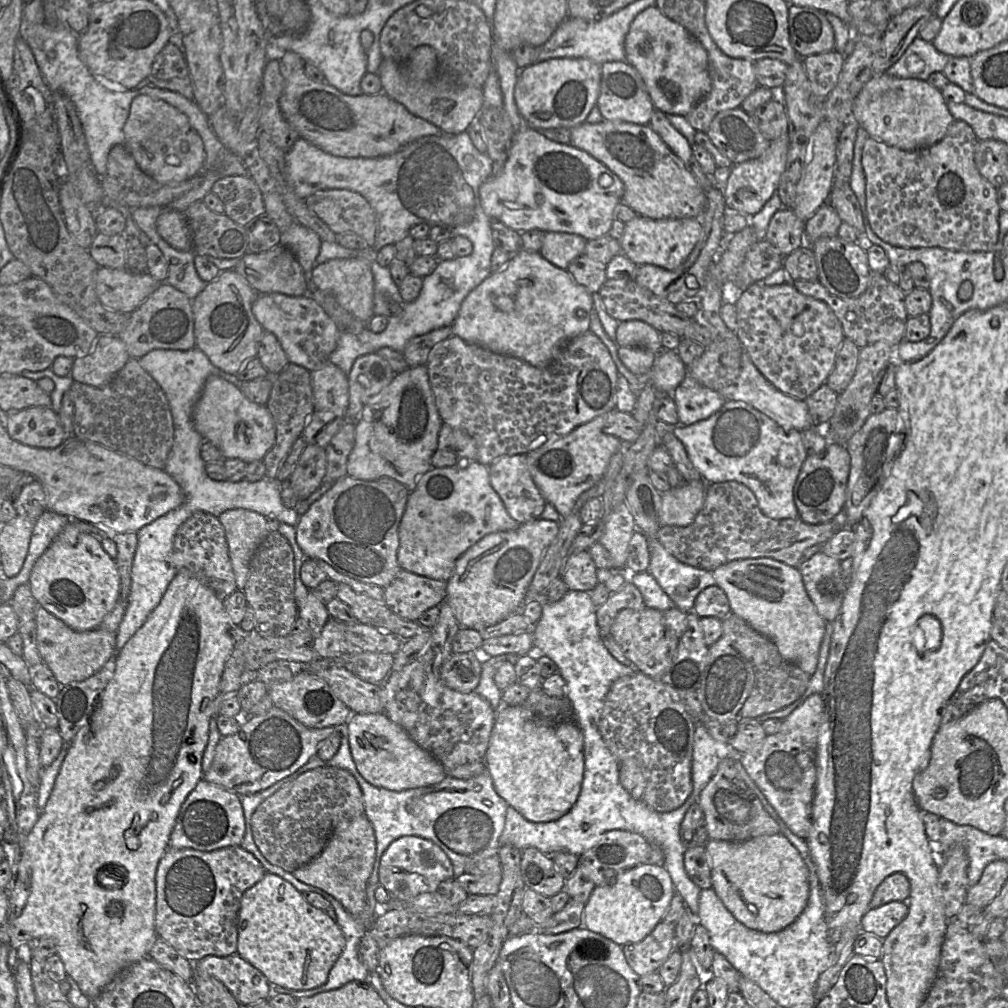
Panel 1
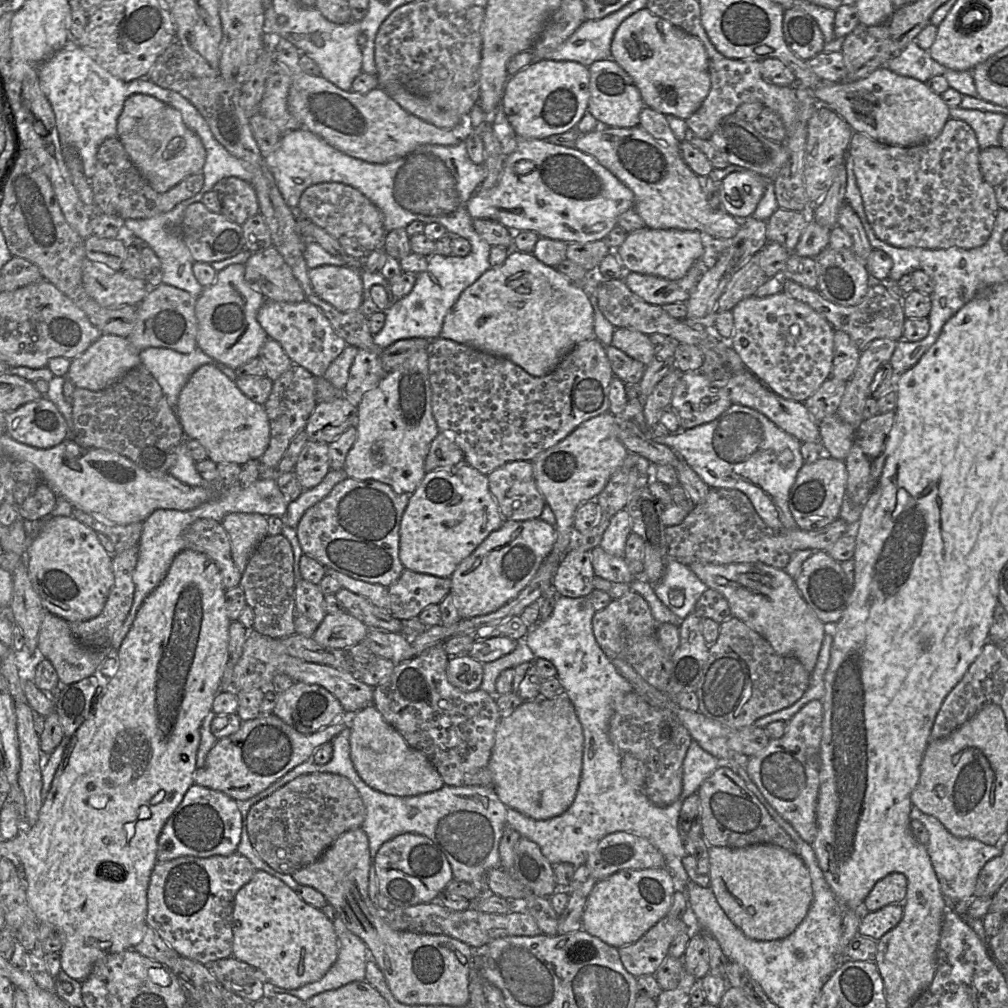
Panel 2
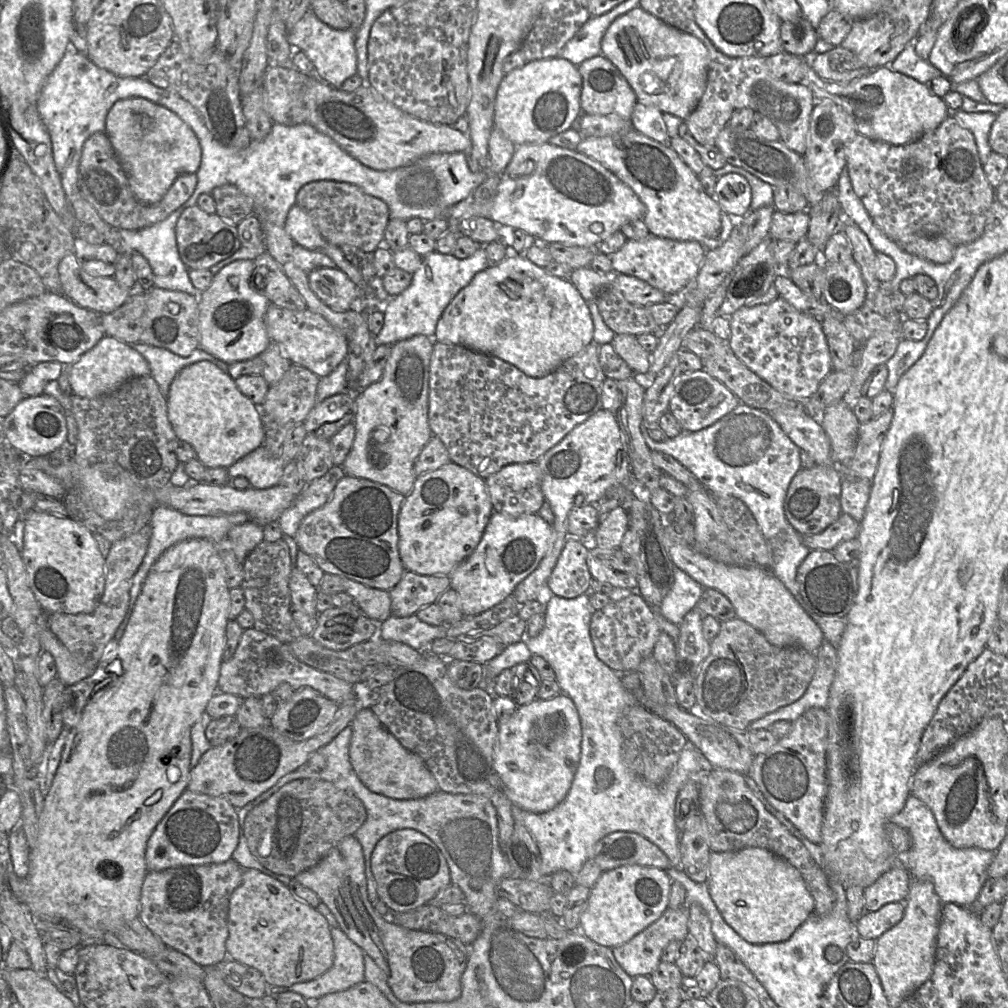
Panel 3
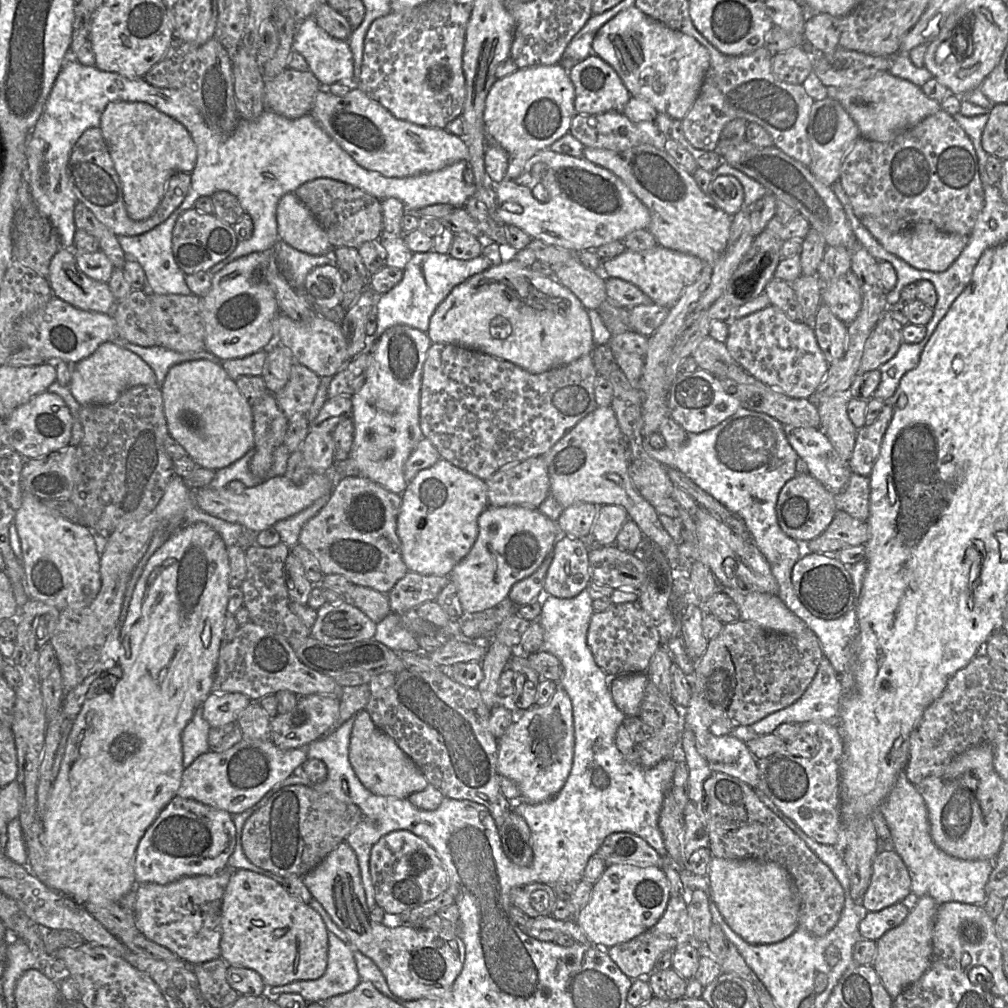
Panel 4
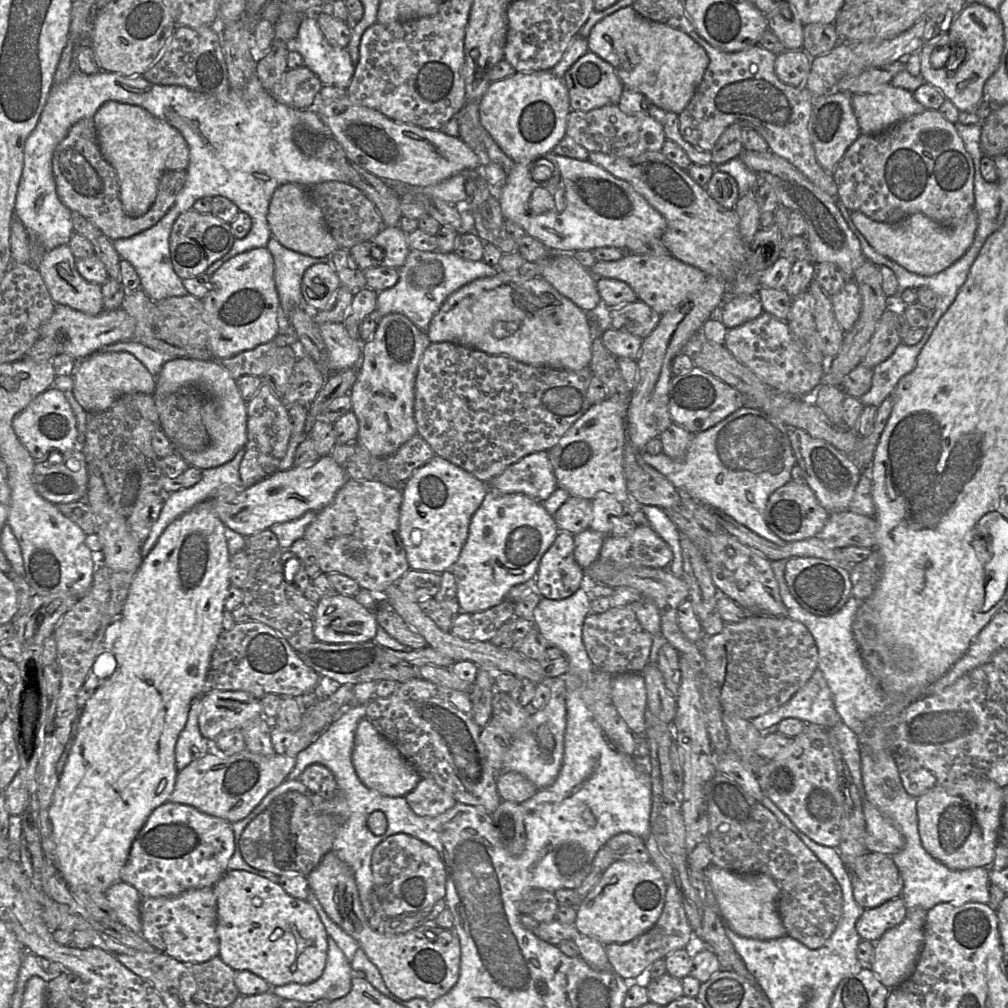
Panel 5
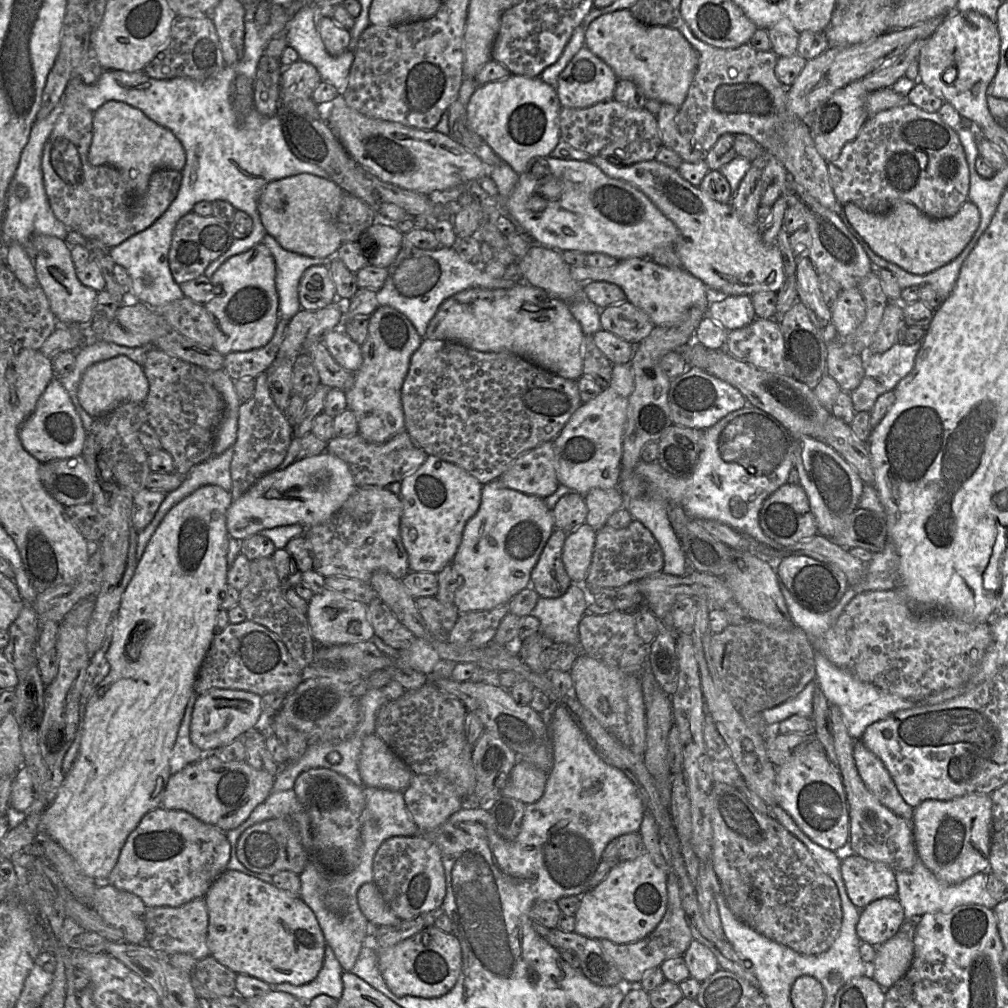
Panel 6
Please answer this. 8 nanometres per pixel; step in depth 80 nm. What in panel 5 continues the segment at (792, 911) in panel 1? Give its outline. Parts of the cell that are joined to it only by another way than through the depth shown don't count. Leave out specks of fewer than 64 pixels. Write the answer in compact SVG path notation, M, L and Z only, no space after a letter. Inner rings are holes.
M712 864L704 872L722 920L735 933L757 940L770 940L786 935L777 910L779 888L770 876L765 874L741 876Z

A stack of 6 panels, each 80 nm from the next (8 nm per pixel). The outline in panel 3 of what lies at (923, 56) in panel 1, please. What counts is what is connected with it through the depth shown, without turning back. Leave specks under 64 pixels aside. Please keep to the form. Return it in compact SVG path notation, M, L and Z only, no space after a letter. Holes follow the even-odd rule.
M913 42L908 43L888 66L893 71L909 76L920 83L926 83L941 75L928 59L922 59L916 54Z

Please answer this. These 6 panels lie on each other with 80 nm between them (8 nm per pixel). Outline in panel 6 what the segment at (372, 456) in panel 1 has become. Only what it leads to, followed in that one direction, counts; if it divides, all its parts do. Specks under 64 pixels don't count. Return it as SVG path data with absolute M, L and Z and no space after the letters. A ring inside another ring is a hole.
M378 306L371 314L367 338L361 345L362 364L354 374L353 387L346 393L348 408L353 411L358 423L358 434L367 442L384 443L405 431L401 389L409 369L411 356L421 345L422 339L409 319L390 306Z

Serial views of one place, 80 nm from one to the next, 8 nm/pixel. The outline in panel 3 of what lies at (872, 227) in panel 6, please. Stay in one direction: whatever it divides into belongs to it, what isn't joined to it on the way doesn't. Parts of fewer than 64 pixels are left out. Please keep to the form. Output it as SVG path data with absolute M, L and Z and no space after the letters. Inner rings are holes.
M941 236L919 238L907 244L899 244L906 252L936 264L948 263L954 256L956 246Z

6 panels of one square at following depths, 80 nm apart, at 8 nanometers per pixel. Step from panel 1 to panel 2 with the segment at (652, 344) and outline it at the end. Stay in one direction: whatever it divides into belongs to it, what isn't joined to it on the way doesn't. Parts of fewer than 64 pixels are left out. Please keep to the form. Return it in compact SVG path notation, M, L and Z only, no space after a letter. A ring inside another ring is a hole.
M616 328L612 338L612 346L623 351L631 358L649 365L655 351L648 335L627 328Z

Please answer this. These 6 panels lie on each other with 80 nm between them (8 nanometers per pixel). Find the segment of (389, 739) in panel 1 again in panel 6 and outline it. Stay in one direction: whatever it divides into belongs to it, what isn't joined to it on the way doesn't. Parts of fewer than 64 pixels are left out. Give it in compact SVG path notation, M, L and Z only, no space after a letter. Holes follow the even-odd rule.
M376 733L363 739L358 768L364 785L390 791L404 791L414 776Z

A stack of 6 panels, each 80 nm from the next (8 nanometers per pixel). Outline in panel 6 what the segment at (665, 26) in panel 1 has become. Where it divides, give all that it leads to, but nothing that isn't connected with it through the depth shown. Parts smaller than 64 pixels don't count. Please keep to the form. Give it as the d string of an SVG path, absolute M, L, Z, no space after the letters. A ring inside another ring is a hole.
M630 9L616 10L593 20L585 30L585 45L613 70L618 79L631 80L637 84L647 99L678 108L686 99L698 65L697 51L678 30L643 24L631 14Z

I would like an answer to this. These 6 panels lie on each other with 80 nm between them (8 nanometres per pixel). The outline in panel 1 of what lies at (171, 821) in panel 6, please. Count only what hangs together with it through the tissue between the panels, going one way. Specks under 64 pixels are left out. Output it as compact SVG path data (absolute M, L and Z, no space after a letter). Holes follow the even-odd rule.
M201 779L181 805L170 835L169 848L210 852L239 846L244 834L245 819L240 796Z

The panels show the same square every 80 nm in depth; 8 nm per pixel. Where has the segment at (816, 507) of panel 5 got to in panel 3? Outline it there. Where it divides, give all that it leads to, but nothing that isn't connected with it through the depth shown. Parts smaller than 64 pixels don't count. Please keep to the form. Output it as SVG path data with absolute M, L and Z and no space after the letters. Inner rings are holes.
M834 463L816 464L810 469L801 469L793 477L784 500L784 514L801 536L821 533L842 514L840 503L842 479L843 473Z

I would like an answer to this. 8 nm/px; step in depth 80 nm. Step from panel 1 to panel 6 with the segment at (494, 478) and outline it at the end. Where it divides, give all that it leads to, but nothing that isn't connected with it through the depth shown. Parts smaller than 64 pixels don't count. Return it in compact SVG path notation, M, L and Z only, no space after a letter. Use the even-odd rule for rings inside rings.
M554 440L521 453L498 478L508 488L546 499L559 487Z

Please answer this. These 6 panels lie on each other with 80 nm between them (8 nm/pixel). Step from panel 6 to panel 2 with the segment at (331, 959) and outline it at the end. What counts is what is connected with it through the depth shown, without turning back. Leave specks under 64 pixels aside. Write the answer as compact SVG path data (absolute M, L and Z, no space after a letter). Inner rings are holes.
M336 913L334 930L338 939L338 957L329 971L319 981L297 989L283 989L270 983L264 984L264 996L290 994L306 1002L320 993L336 990L349 983L364 981L369 950L366 944L344 925Z

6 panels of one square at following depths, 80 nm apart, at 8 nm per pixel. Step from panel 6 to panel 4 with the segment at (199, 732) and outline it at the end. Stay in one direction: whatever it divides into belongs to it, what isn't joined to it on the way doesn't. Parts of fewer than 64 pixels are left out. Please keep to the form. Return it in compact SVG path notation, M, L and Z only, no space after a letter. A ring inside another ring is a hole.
M211 692L202 704L203 718L211 728L237 722L238 716L251 703L241 693Z

